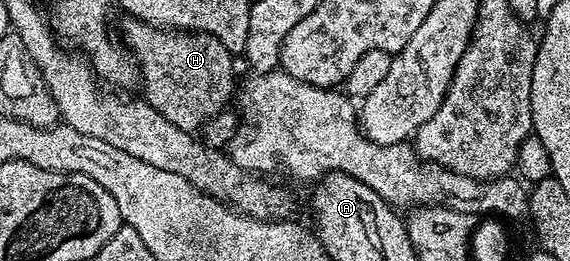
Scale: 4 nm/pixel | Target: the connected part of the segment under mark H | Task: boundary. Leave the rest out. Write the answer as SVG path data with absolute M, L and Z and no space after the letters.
M126 17L123 20L120 39L137 66L140 87L142 83L141 98L146 100L149 107L156 109L156 113L160 113L160 117L172 121L172 125L176 125L182 131L194 133L205 127L215 115L227 110L226 102L229 99L231 102L232 94L236 89L236 83L234 87L236 59L228 49L224 49L224 45L220 45L220 41L216 37L165 27L154 27L150 23L144 23L141 19L133 17Z

